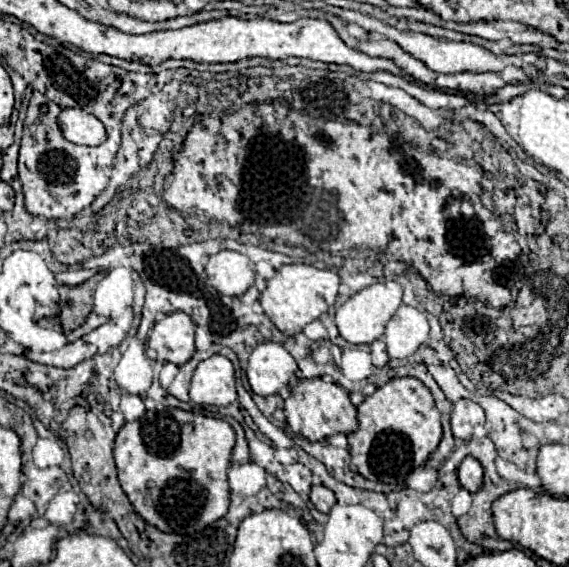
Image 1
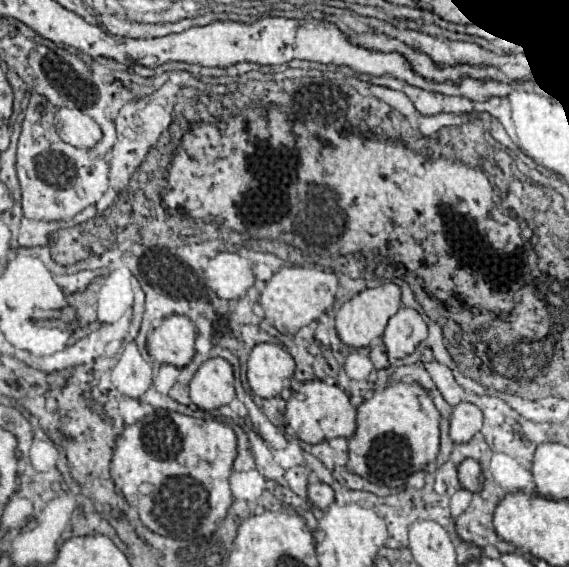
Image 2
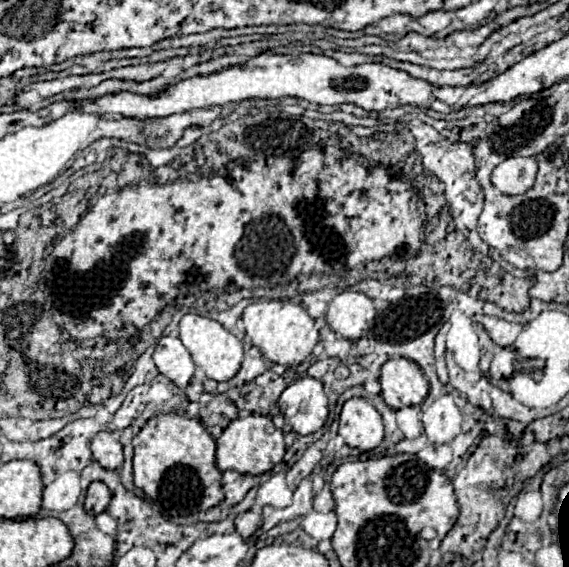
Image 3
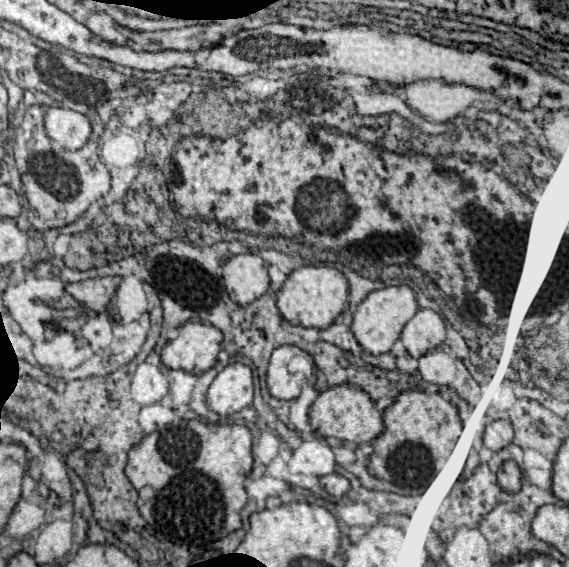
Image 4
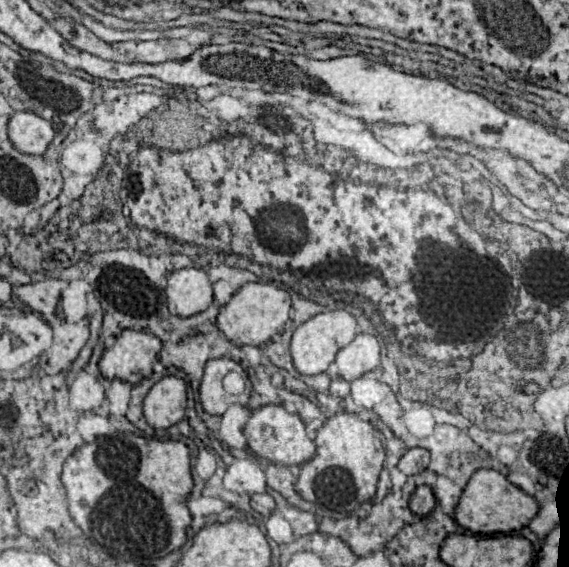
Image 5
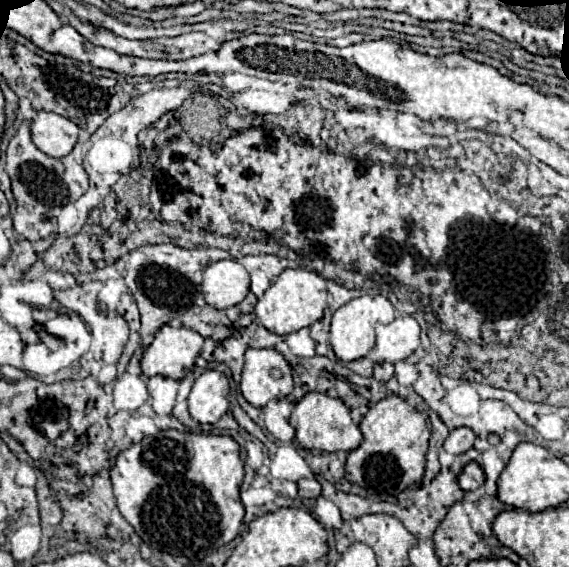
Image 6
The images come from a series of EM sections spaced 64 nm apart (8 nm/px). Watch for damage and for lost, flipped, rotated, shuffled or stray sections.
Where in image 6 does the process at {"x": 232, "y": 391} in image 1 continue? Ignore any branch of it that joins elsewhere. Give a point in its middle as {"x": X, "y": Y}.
{"x": 208, "y": 400}

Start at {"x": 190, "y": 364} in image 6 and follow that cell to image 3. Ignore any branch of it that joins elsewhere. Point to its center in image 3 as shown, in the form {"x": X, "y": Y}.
{"x": 402, "y": 384}

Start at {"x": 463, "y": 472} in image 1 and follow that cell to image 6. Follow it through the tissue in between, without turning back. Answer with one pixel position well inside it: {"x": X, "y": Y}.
{"x": 472, "y": 477}

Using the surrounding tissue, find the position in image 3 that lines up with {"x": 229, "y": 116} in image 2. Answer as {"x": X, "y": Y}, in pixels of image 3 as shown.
{"x": 359, "y": 153}

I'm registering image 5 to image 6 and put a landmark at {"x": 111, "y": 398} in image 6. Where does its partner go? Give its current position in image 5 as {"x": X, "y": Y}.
{"x": 67, "y": 401}

